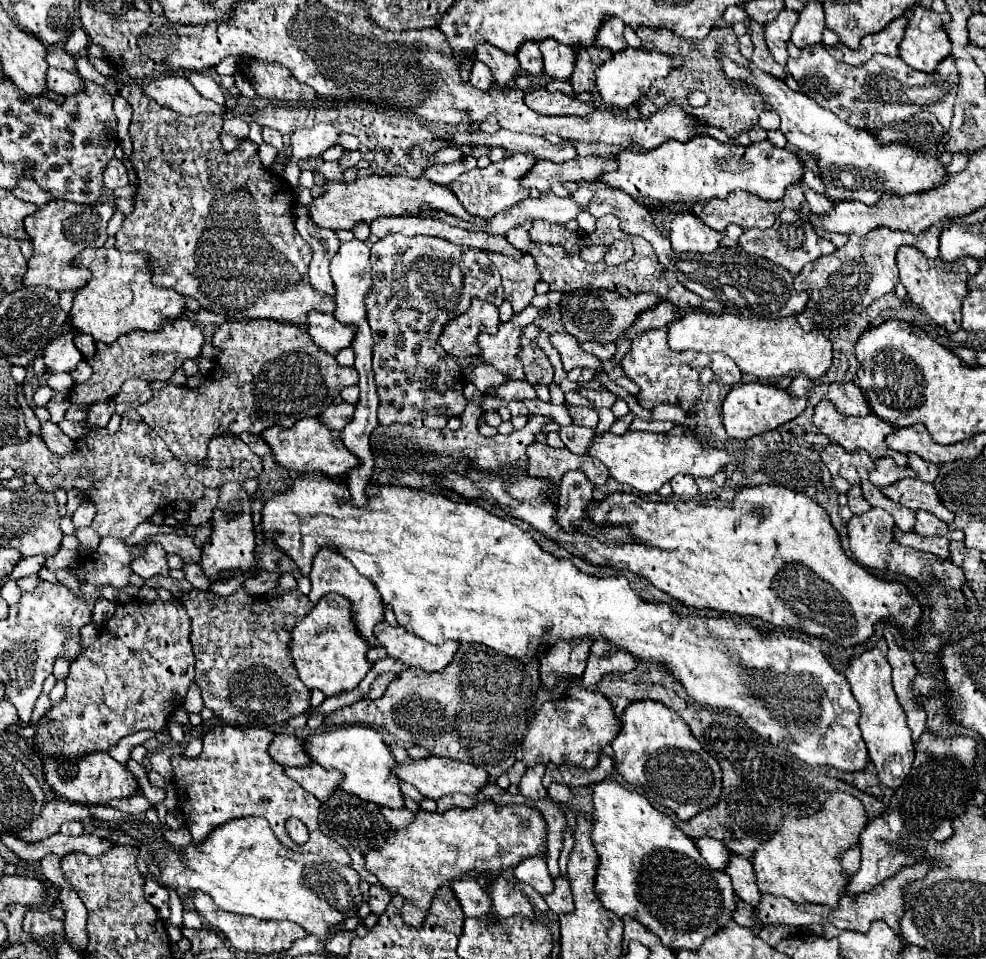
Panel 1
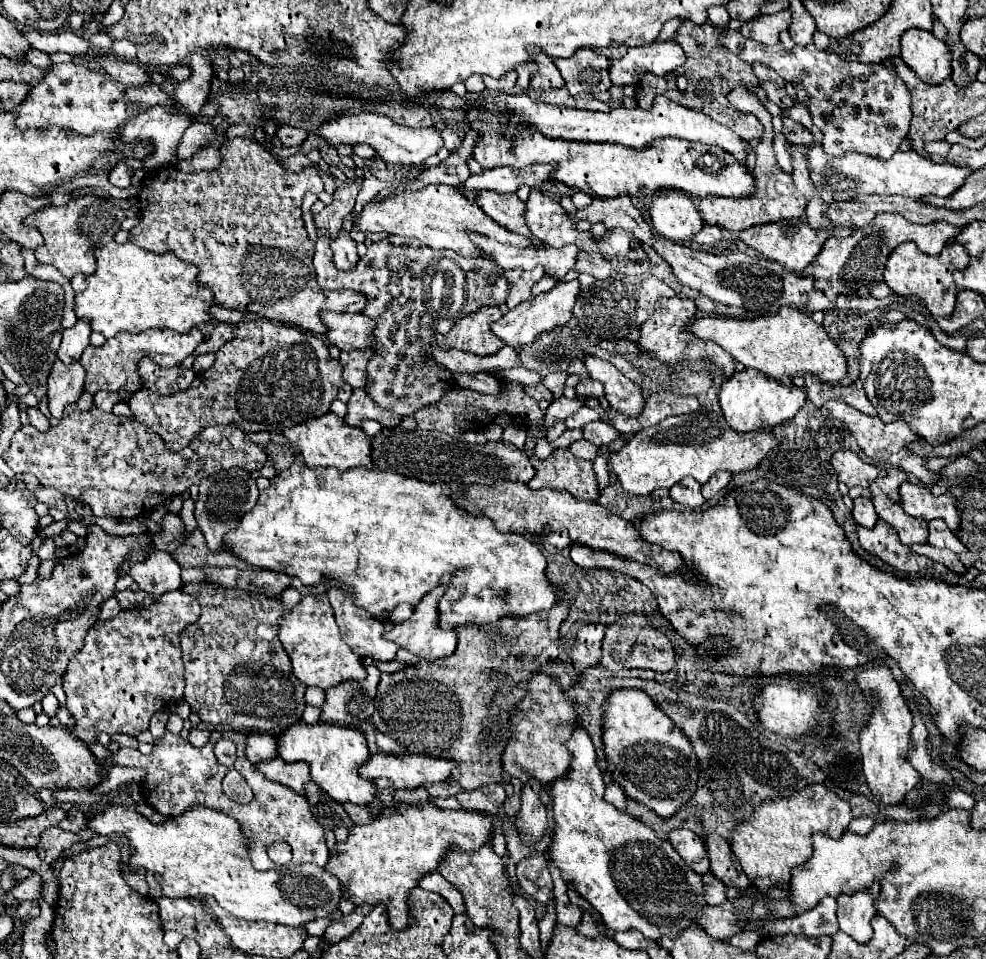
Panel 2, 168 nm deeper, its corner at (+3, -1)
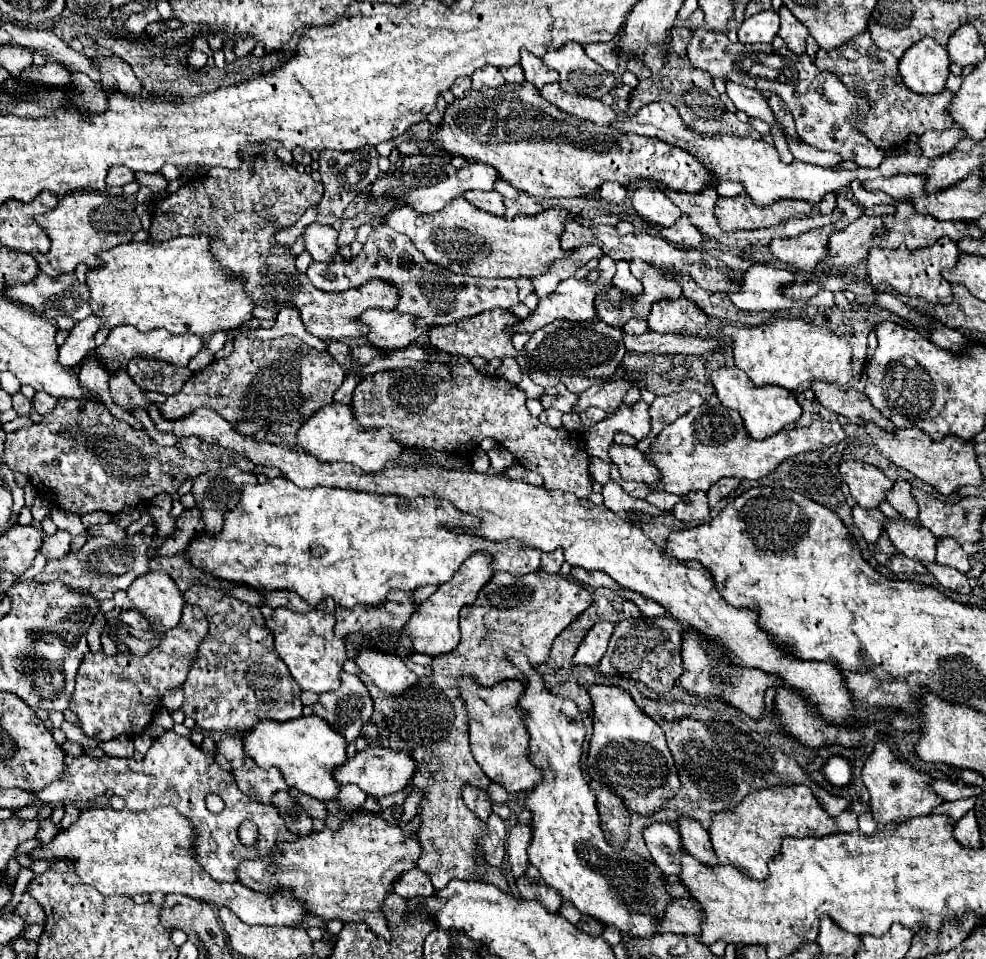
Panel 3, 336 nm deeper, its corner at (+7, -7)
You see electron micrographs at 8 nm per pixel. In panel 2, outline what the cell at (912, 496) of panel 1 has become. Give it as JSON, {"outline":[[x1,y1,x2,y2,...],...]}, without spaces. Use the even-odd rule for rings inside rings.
{"outline":[[903,482,901,484,901,506,907,514,921,518,921,520,933,520,933,518,943,518,947,526,955,532,959,528,959,512,953,504,951,494,943,496,933,496,929,488,913,482]]}

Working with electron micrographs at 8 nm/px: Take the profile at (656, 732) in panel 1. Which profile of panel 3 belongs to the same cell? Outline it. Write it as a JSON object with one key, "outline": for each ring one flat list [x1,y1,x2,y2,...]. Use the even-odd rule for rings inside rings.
{"outline":[[595,684,589,688,589,696,593,700,593,736,587,754,591,780,605,784,611,792,621,796,629,810,651,816,663,808,681,786,661,726,653,718,647,718,645,712,637,708,631,694,619,686]]}

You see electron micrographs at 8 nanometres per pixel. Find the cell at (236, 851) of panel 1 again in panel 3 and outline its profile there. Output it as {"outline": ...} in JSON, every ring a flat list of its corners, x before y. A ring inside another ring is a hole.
{"outline":[[101,806,101,808,91,808,81,812,79,820,69,828,59,832,49,846,35,848,37,858,53,858,53,856,65,856,75,860,75,872,77,876,85,882,95,886,101,894,125,894,125,896,135,896,135,894,151,894,155,890,163,894,185,894,197,900,205,900,211,906,227,906,241,922,249,926,299,926,305,916,305,908,289,896,289,892,257,892,251,890,249,886,241,882,217,882,213,880,195,860,193,856,193,840,195,840,195,830,187,822,177,808,155,808,155,810,143,810,143,812,133,812,133,810,113,810,111,806]]}

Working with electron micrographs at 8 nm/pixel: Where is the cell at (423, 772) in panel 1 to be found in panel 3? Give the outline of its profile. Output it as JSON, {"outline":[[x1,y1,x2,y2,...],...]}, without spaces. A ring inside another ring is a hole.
{"outline":[[373,744,367,750,357,752,353,758,347,760,347,764,337,768,335,778,339,784,357,784,363,792,375,798,381,798,381,796,387,796,405,788,413,780,415,772,417,772,417,762,407,752,395,752,391,748]]}

